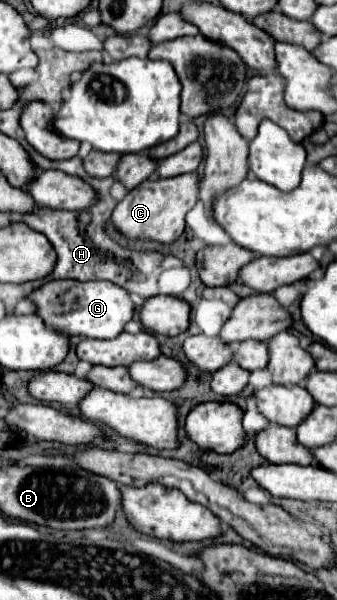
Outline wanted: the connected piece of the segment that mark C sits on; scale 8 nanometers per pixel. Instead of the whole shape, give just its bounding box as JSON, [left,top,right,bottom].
[110,174,198,244]

